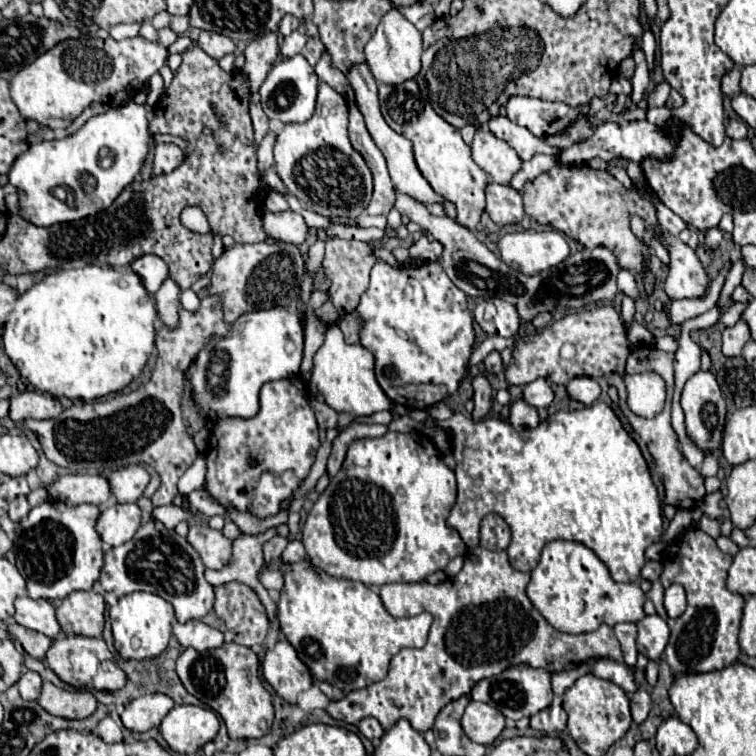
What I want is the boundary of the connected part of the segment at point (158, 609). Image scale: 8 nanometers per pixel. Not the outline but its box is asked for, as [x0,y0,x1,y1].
[109,592,175,660]

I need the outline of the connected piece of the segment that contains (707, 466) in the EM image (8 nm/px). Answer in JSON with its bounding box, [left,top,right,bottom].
[697,454,719,478]

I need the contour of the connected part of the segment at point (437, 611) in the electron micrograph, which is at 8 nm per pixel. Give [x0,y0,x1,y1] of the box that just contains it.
[325,548,623,732]

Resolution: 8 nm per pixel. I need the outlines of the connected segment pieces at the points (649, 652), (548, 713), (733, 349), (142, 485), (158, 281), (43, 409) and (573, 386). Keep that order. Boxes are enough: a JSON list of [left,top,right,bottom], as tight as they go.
[[637,614,669,660],[530,703,568,735],[723,318,751,356],[109,466,149,502],[131,254,169,294],[9,392,63,422],[567,376,601,406]]

